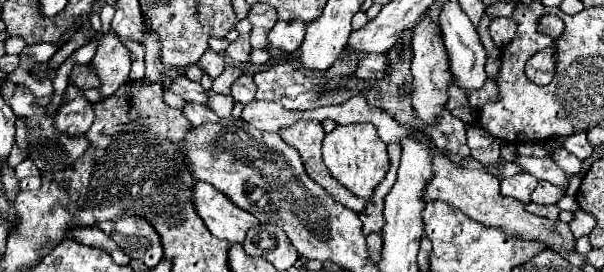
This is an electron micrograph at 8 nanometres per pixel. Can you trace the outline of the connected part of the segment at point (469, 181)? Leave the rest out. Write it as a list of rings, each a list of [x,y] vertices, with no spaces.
[[[431,148],[431,164],[433,164],[433,178],[429,180],[429,184],[423,190],[423,200],[441,200],[447,202],[455,208],[459,208],[463,214],[467,214],[469,218],[487,224],[487,226],[497,226],[511,234],[511,236],[523,236],[523,238],[533,238],[539,236],[539,240],[543,240],[549,248],[553,248],[555,252],[563,252],[565,248],[573,248],[575,246],[575,238],[569,230],[569,226],[565,222],[555,222],[549,220],[545,216],[537,216],[537,214],[529,214],[523,204],[519,200],[501,196],[499,192],[499,180],[489,174],[485,170],[483,164],[479,164],[475,158],[467,158],[461,164],[451,160],[447,156],[447,152],[443,152],[441,148]]]

